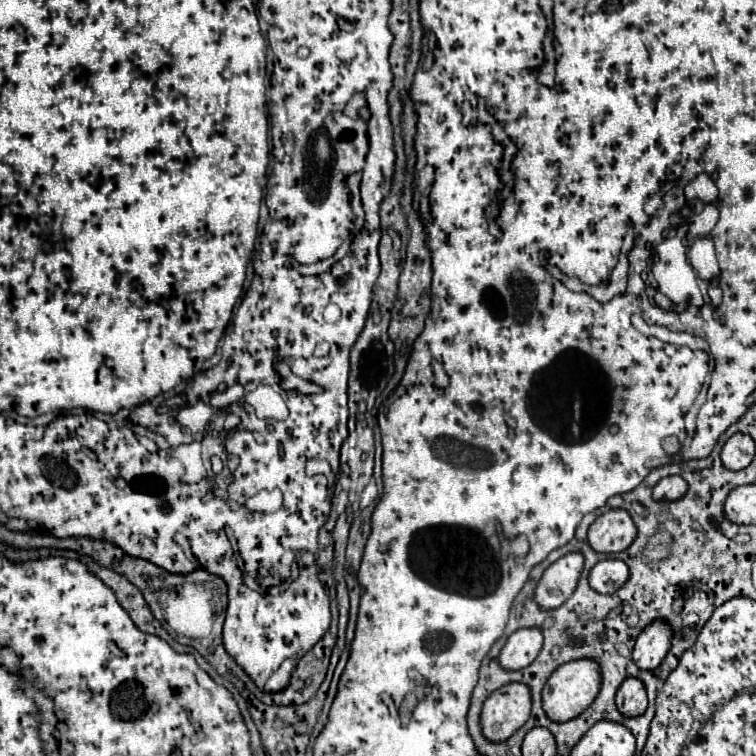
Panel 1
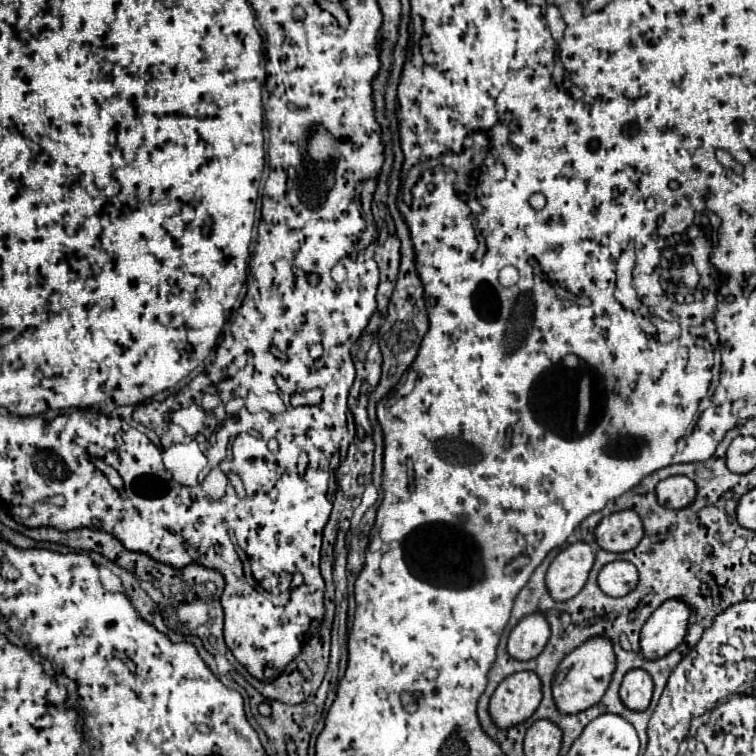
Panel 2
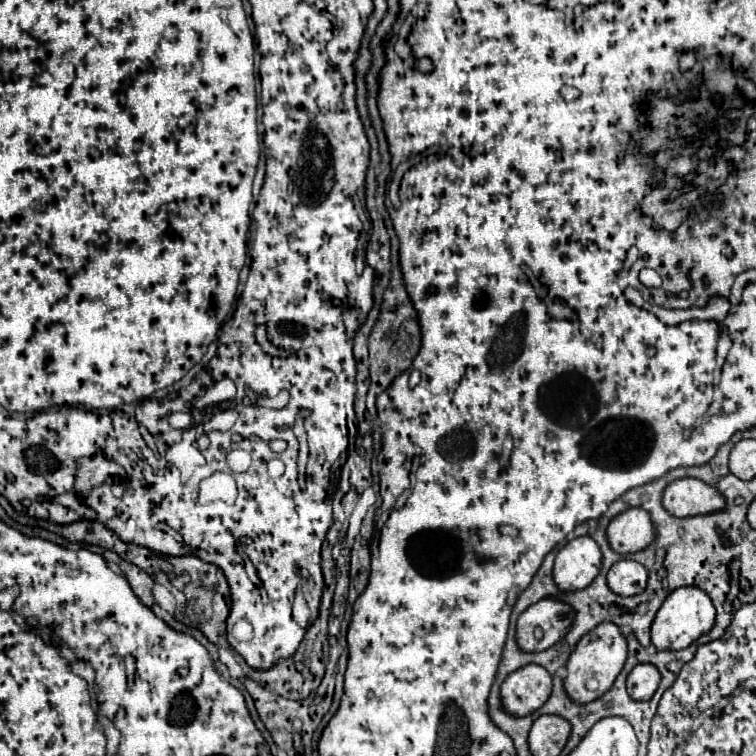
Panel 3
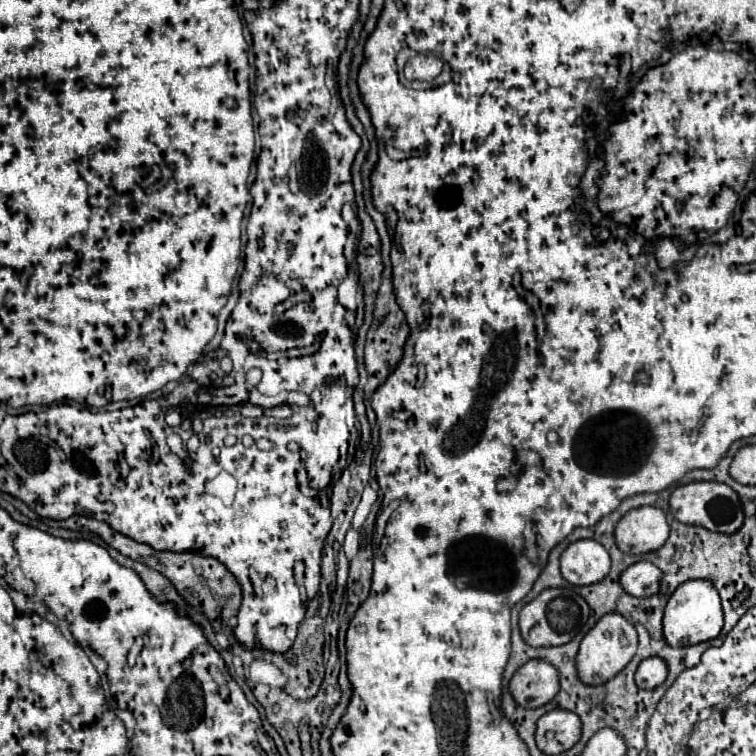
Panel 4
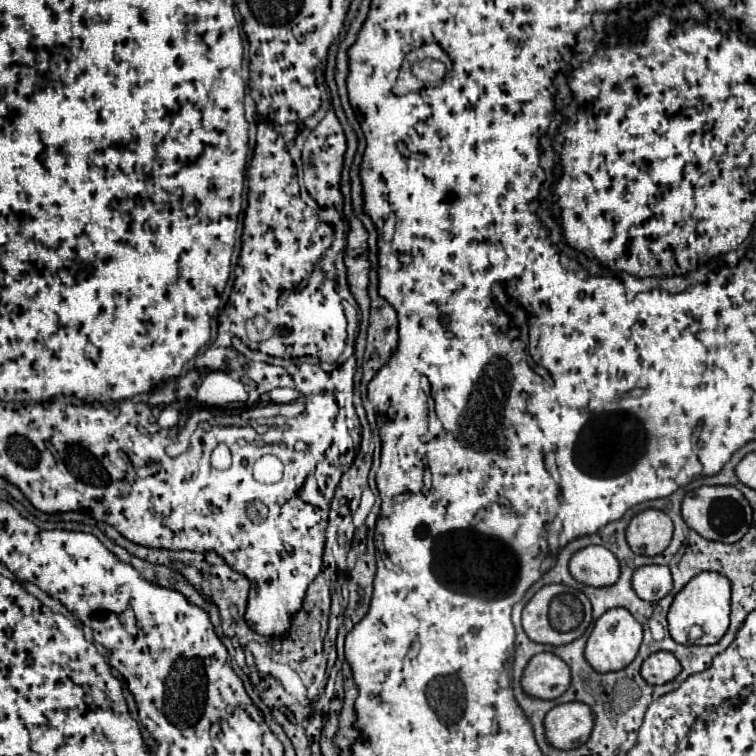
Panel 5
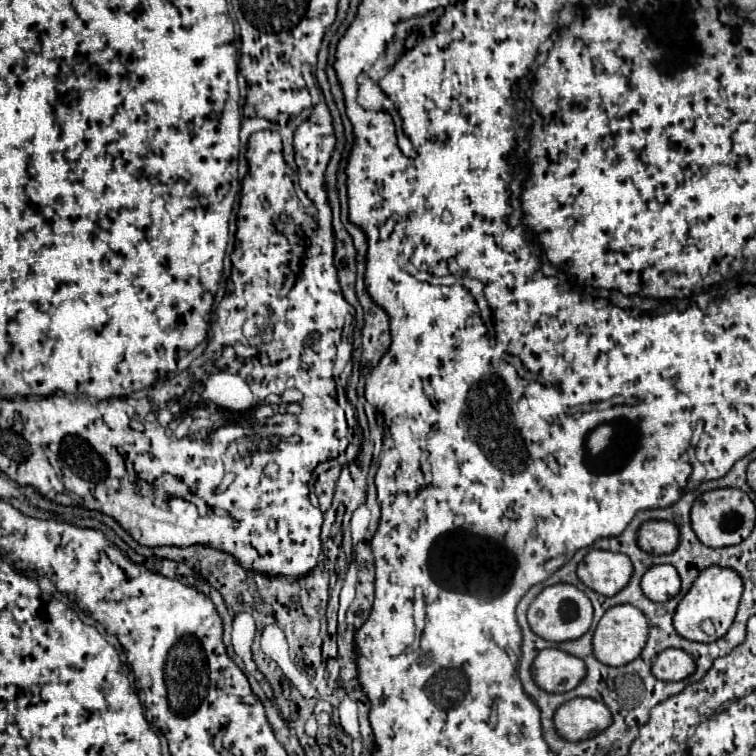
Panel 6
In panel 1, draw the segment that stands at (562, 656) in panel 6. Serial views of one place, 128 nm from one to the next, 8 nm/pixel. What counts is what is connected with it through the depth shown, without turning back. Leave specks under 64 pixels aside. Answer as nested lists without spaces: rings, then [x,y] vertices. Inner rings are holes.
[[[506,684],[490,694],[482,706],[480,726],[490,742],[508,740],[530,716],[530,692],[526,684]]]

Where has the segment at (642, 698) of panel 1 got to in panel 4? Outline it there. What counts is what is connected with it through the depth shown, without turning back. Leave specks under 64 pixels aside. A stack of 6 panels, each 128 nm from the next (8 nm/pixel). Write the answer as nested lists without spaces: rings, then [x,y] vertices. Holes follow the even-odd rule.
[[[652,656],[652,658],[646,658],[640,662],[640,666],[634,674],[634,682],[642,690],[654,690],[666,680],[666,676],[668,676],[668,668],[666,668],[664,660]]]

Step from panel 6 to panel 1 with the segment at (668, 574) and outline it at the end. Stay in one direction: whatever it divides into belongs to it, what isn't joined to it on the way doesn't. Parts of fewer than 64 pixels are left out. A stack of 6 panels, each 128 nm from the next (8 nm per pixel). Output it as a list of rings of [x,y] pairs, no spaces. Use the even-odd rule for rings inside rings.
[[[602,560],[598,562],[588,576],[590,588],[600,594],[612,594],[616,592],[624,580],[628,580],[628,566],[622,560]]]

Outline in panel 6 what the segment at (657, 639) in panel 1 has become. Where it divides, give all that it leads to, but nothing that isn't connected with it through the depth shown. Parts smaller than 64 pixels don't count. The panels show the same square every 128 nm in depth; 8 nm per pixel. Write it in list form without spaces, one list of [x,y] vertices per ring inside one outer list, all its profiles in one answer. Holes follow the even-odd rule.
[[[720,566],[706,568],[704,572],[700,572],[700,576],[694,580],[692,588],[686,592],[686,596],[676,606],[676,612],[674,612],[676,632],[682,638],[694,640],[694,642],[714,642],[714,640],[722,638],[728,632],[728,628],[732,626],[740,596],[742,596],[742,580],[740,580],[740,576],[736,576],[736,572],[732,572],[730,568],[720,568]],[[706,618],[710,618],[716,628],[716,632],[712,636],[708,636],[700,630],[700,622]]]

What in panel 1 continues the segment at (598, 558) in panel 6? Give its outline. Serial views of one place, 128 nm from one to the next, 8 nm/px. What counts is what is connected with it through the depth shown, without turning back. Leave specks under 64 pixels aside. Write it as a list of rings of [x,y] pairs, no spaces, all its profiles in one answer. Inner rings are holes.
[[[578,552],[562,556],[554,564],[550,564],[536,584],[534,602],[544,610],[554,610],[564,604],[564,600],[568,600],[568,596],[576,588],[582,566],[584,558]]]

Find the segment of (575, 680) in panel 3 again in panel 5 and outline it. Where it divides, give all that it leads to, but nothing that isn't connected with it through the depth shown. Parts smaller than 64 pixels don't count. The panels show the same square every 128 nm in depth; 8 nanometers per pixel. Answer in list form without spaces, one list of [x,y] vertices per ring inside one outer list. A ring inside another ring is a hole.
[[[612,608],[596,620],[584,648],[584,658],[600,674],[616,672],[626,668],[636,658],[640,642],[642,642],[642,626],[634,620],[634,616],[626,608]]]

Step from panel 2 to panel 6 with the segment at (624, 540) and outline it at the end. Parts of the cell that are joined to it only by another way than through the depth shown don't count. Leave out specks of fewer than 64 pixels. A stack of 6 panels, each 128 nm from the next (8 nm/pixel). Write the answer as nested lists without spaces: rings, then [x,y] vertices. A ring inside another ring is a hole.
[[[648,520],[638,530],[638,546],[648,554],[670,554],[680,534],[668,520]]]

